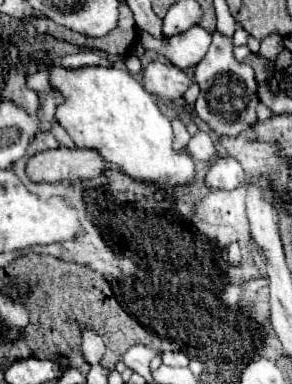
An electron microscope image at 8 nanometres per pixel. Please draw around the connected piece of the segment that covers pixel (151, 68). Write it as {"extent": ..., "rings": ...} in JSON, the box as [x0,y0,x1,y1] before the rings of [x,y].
{"extent":[143,61,193,99],"rings":[[[153,61],[143,69],[143,87],[159,99],[181,99],[183,93],[193,85],[193,79],[171,63]]]}

